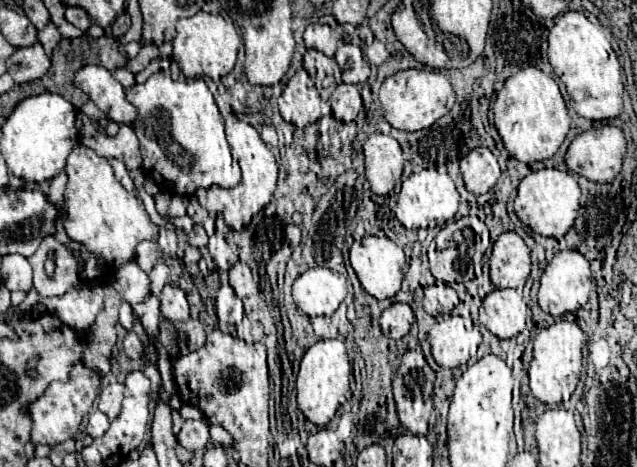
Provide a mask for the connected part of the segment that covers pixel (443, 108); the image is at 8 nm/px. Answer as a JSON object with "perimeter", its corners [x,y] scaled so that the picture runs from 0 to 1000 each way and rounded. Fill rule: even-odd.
{"perimeter":[[[675,143],[641,148],[609,163],[597,184],[597,223],[603,236],[603,253],[622,278],[653,283],[662,274],[675,274],[684,257],[700,248],[713,227],[716,201],[706,184],[706,152],[680,150]]]}

